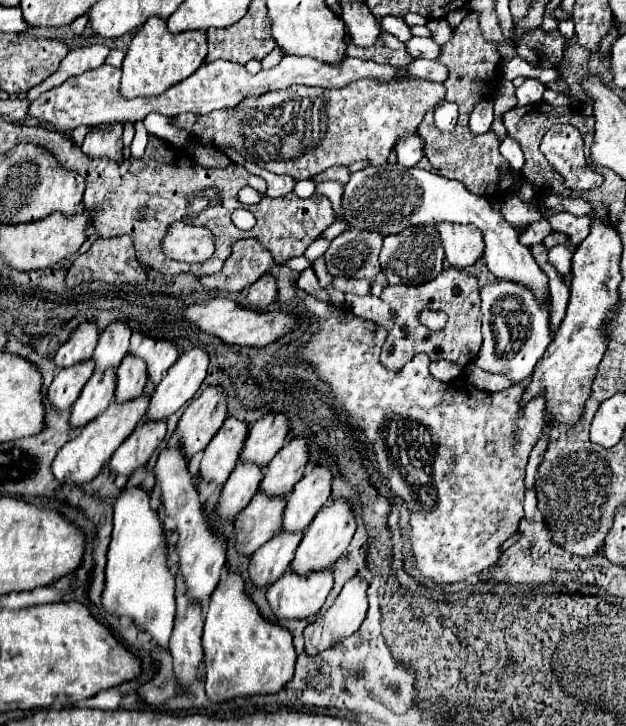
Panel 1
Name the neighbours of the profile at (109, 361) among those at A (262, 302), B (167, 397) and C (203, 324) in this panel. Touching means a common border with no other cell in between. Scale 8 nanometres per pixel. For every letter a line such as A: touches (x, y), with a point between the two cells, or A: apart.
A: apart
B: apart
C: apart

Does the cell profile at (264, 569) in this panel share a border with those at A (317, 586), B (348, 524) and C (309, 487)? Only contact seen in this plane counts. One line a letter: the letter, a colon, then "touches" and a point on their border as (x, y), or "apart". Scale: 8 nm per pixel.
A: touches (279, 577)
B: touches (295, 550)
C: touches (291, 532)

